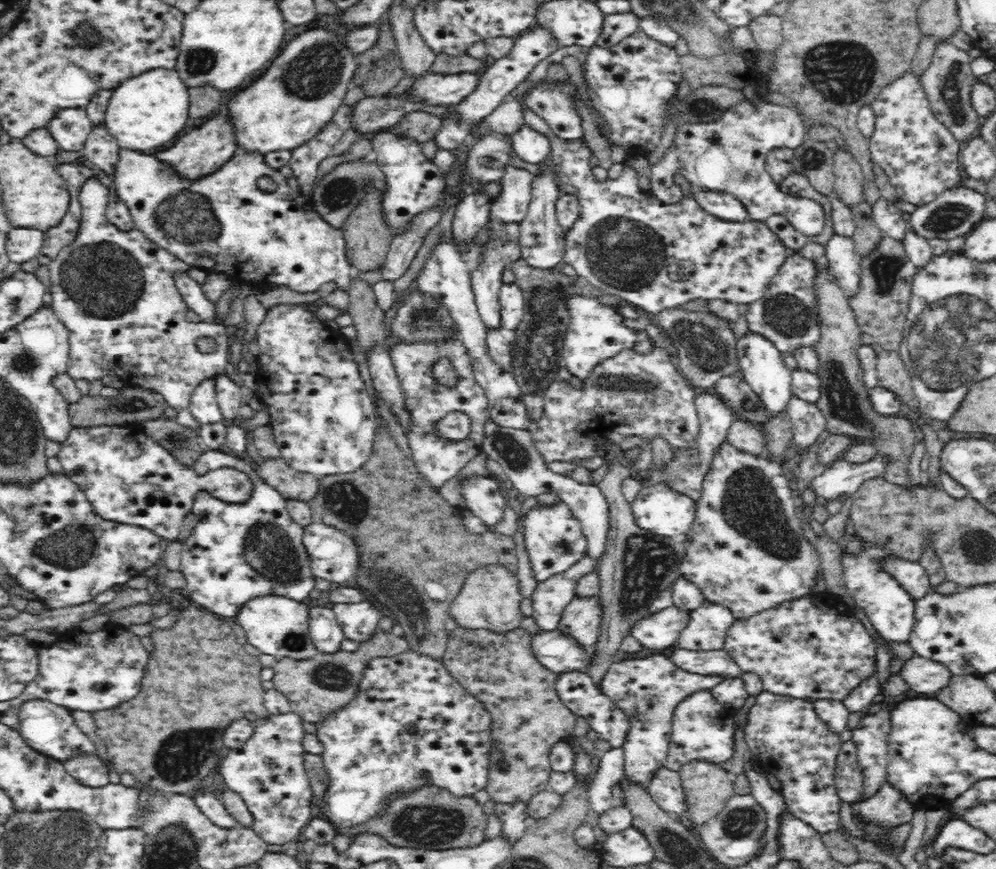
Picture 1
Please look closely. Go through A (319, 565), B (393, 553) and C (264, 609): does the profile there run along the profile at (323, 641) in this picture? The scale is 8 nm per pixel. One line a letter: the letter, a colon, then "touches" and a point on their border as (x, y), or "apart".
A: apart
B: apart
C: touches (309, 632)

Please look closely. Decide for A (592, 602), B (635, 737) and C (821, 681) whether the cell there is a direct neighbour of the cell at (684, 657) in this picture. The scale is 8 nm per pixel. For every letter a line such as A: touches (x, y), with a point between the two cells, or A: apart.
A: apart
B: touches (691, 671)
C: touches (733, 660)

